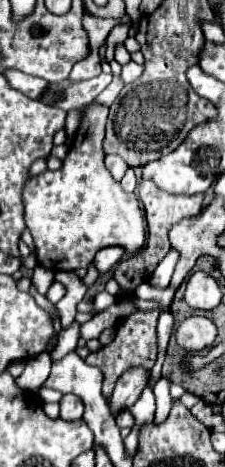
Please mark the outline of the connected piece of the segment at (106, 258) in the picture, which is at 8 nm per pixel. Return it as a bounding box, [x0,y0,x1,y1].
[95,246,125,274]

